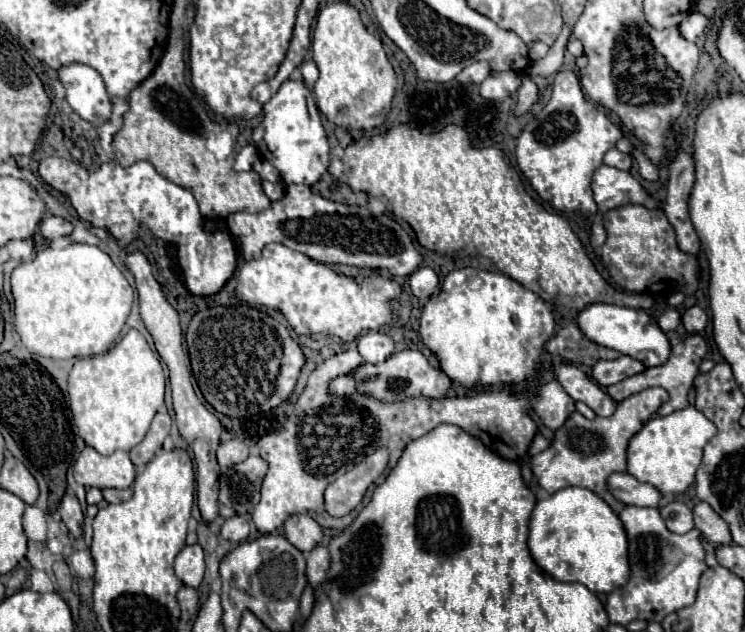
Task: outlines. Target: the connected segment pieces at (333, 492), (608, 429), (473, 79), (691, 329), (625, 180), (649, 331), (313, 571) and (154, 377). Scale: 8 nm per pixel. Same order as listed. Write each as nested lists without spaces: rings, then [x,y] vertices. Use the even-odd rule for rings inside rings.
[[[379,448],[375,454],[367,456],[353,470],[343,474],[339,480],[325,490],[325,508],[331,516],[349,514],[363,498],[367,486],[387,468],[387,450]]]
[[[655,386],[649,390],[641,390],[641,394],[629,396],[625,402],[619,402],[617,412],[609,418],[597,416],[593,420],[587,420],[579,412],[569,414],[565,424],[555,430],[551,446],[545,452],[533,456],[533,474],[539,486],[545,488],[549,494],[555,494],[557,490],[563,490],[567,486],[581,486],[601,496],[615,512],[621,512],[625,504],[607,490],[607,478],[615,472],[627,472],[629,440],[641,430],[643,422],[651,418],[653,412],[667,400],[667,390]]]
[[[475,62],[475,64],[467,66],[467,68],[457,76],[457,80],[459,80],[459,82],[467,82],[467,84],[479,84],[479,82],[483,82],[489,74],[491,74],[489,62]]]
[[[691,306],[685,314],[683,314],[683,326],[689,334],[701,332],[707,324],[707,314],[699,308],[699,306]]]
[[[605,164],[593,174],[591,188],[595,194],[595,202],[599,206],[599,210],[595,214],[593,230],[591,230],[593,250],[599,250],[603,246],[605,228],[601,224],[601,218],[607,210],[621,208],[627,204],[641,204],[641,206],[651,208],[651,210],[661,208],[661,202],[655,200],[653,196],[649,196],[645,192],[645,188],[639,184],[639,180],[635,180],[629,172],[623,172],[623,170],[605,166]]]
[[[589,304],[585,306],[577,318],[575,318],[579,330],[591,340],[597,342],[605,348],[617,350],[619,354],[627,354],[631,358],[641,360],[647,368],[651,366],[659,366],[669,358],[671,346],[667,336],[661,332],[661,328],[657,326],[657,322],[643,310],[633,310],[633,308],[625,308],[625,306],[615,306],[615,304]]]
[[[315,546],[307,554],[307,580],[315,588],[325,580],[325,570],[329,568],[329,552],[325,546]]]
[[[129,330],[105,354],[77,360],[69,372],[67,390],[69,390],[69,408],[73,412],[79,436],[85,440],[87,446],[95,448],[99,454],[113,454],[115,450],[131,450],[145,438],[153,416],[163,406],[165,374],[159,358],[151,352],[145,336],[139,330]]]

